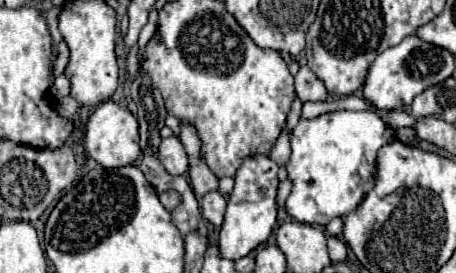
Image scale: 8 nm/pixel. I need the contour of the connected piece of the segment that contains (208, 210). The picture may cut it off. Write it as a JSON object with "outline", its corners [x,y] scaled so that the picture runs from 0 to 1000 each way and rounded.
{"outline":[[[478,700],[452,707],[452,722],[443,722],[443,736],[439,736],[439,766],[443,766],[447,802],[456,802],[469,832],[487,832],[491,773],[496,773],[496,729]]]}

